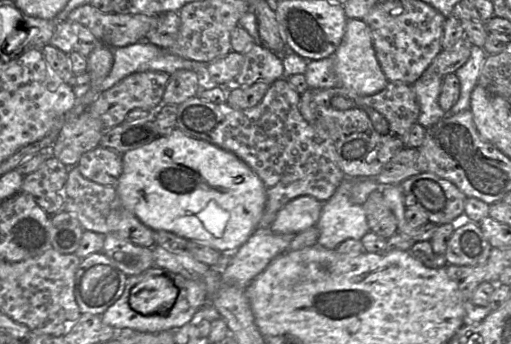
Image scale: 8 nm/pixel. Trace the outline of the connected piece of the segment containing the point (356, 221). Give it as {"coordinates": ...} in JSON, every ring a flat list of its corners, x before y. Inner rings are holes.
{"coordinates":[[344,177,334,195,322,203,317,243,326,249,333,250,347,239,361,240,370,231,363,206,351,201,353,181]]}

